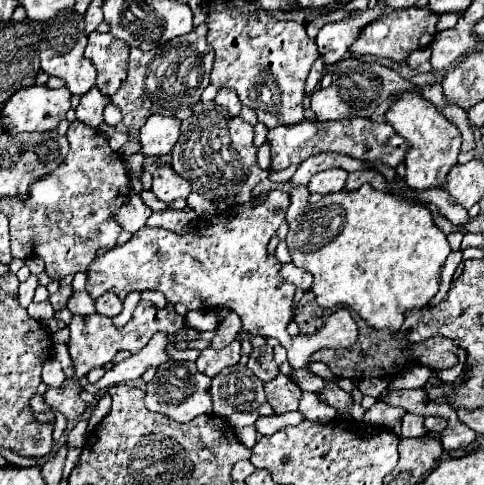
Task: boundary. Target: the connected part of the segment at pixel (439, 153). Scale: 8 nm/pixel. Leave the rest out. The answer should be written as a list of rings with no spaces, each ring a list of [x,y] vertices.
[[[402,92],[400,98],[392,104],[392,110],[388,110],[388,118],[402,138],[410,142],[410,150],[406,154],[406,184],[412,190],[428,190],[428,188],[444,188],[448,170],[458,164],[460,154],[460,132],[458,128],[448,122],[432,102],[424,100],[416,92]]]

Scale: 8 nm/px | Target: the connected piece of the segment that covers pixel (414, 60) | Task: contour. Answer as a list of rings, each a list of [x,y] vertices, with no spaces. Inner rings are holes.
[[[424,48],[424,50],[414,50],[410,56],[408,56],[408,66],[416,72],[430,72],[432,64],[430,64],[430,56],[432,56],[432,50],[430,48]]]

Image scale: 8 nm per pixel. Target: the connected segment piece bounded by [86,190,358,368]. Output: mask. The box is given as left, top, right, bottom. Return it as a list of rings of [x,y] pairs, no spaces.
[[[272,190],[264,204],[254,204],[254,202],[236,204],[236,216],[234,216],[234,208],[220,212],[214,216],[214,220],[200,224],[192,234],[186,234],[186,236],[178,236],[178,234],[174,234],[170,230],[162,230],[162,228],[144,226],[126,244],[116,246],[112,250],[108,250],[106,254],[100,254],[92,260],[92,264],[86,272],[86,276],[88,276],[86,290],[94,300],[106,292],[120,294],[122,290],[128,292],[132,288],[138,288],[140,292],[142,290],[160,290],[170,304],[182,302],[190,310],[212,310],[212,308],[226,306],[242,318],[242,324],[250,334],[262,334],[266,338],[268,336],[276,338],[286,348],[288,362],[292,364],[292,368],[308,368],[310,356],[316,350],[352,346],[358,340],[358,326],[346,308],[338,308],[332,316],[326,318],[324,326],[313,335],[305,335],[305,338],[303,338],[304,335],[293,337],[286,332],[286,326],[292,320],[292,298],[294,298],[296,288],[280,276],[282,264],[278,262],[276,256],[268,254],[268,242],[270,242],[272,234],[278,230],[278,226],[284,222],[288,204],[290,204],[288,194]]]

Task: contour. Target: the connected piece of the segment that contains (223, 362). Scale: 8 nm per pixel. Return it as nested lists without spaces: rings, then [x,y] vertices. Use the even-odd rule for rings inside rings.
[[[232,342],[230,346],[226,346],[224,350],[216,350],[216,348],[206,348],[200,352],[196,366],[200,372],[204,372],[206,376],[214,378],[216,374],[220,374],[224,368],[230,368],[234,364],[240,362],[240,342]]]

